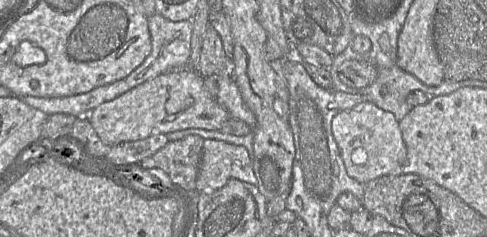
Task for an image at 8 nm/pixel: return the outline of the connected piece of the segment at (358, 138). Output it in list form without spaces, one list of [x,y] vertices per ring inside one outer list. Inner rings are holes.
[[[371,102],[340,111],[332,120],[332,134],[349,177],[365,184],[384,175],[401,175],[407,164],[407,149],[395,116]]]

